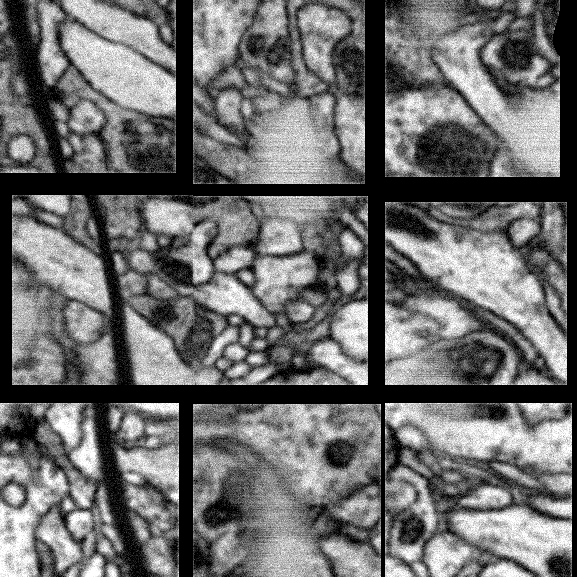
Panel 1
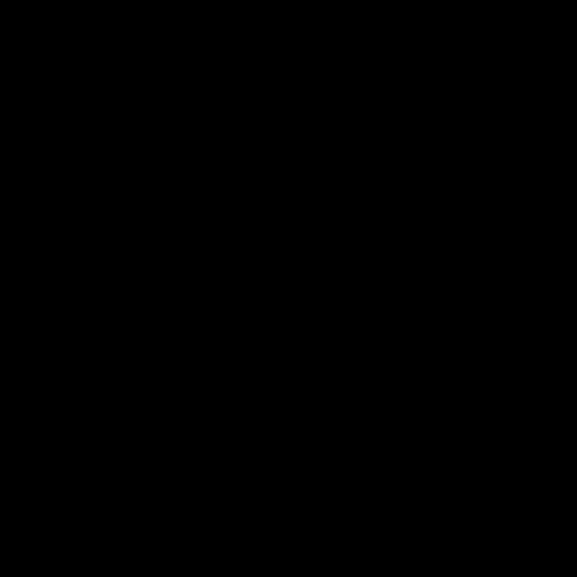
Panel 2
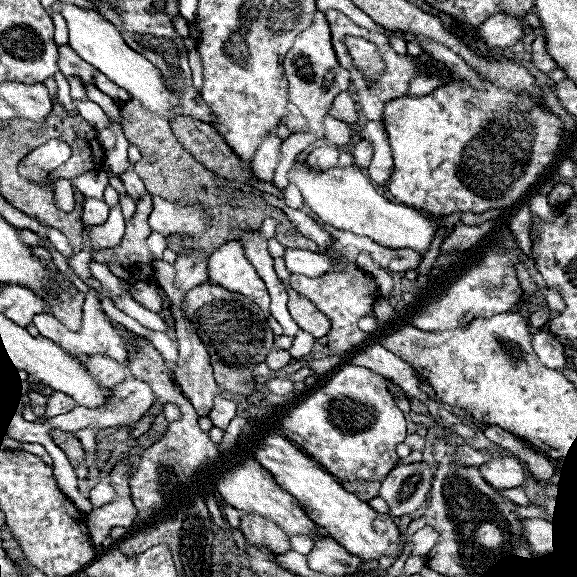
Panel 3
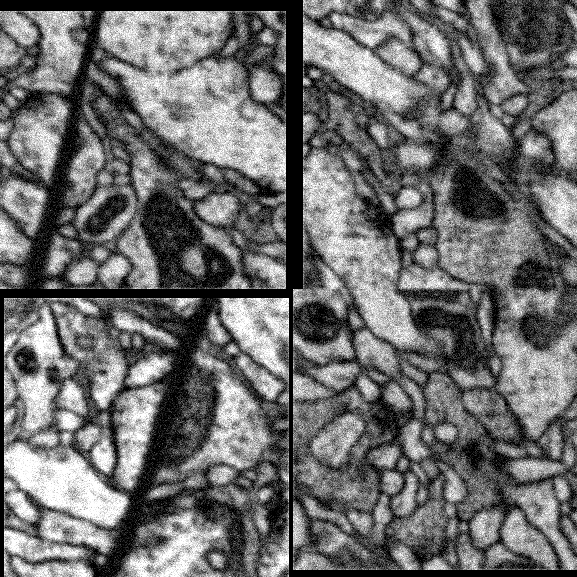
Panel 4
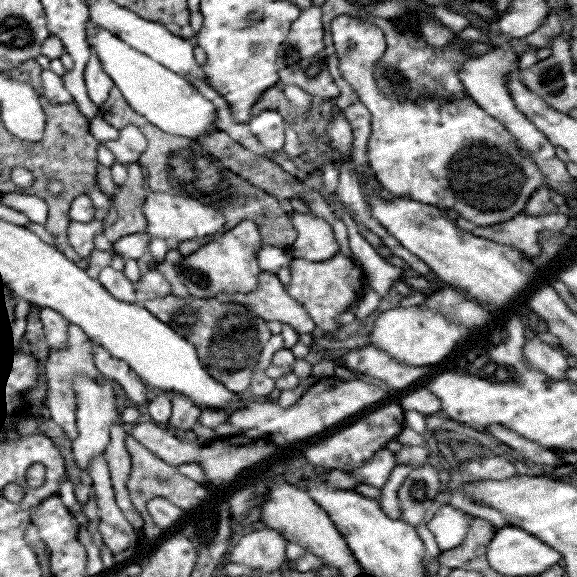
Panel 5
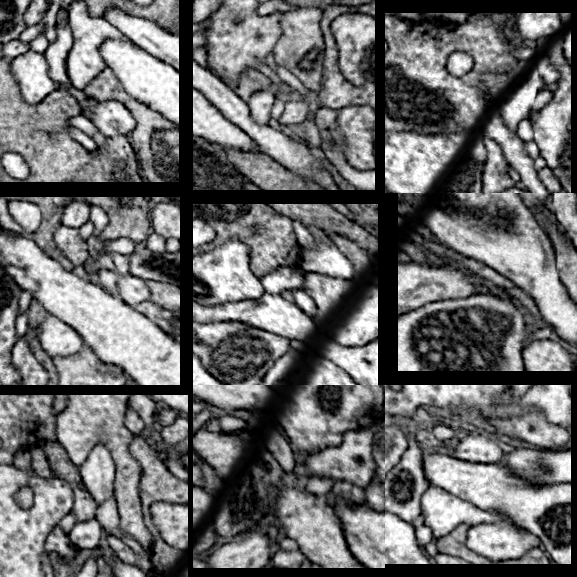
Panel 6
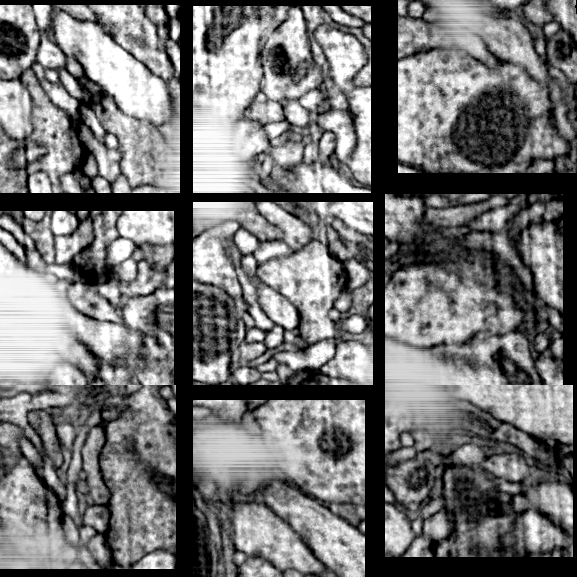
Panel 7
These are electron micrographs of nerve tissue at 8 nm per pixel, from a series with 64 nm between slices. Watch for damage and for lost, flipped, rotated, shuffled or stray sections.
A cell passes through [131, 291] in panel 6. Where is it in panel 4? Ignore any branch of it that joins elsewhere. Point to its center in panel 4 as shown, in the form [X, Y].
[484, 529]

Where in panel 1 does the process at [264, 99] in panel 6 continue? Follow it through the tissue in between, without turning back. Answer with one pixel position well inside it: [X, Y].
[228, 105]

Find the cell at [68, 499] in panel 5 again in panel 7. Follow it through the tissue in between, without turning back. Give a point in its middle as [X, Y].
[31, 453]

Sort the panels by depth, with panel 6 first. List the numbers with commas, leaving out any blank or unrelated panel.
6, 1, 5, 7, 3, 4

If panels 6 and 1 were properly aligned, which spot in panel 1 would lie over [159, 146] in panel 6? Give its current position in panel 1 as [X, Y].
[131, 136]

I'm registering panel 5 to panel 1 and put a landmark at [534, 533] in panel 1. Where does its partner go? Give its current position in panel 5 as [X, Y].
[539, 503]

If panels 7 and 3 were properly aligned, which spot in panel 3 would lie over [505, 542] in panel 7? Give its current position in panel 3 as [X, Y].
[499, 550]

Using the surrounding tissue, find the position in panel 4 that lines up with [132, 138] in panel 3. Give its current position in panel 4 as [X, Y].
[427, 413]

